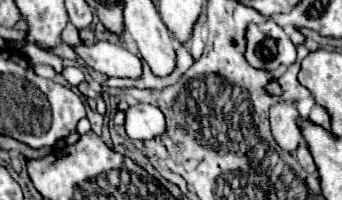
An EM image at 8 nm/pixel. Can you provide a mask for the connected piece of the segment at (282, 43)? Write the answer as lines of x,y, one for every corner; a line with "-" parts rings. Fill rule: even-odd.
273,21
251,23
245,29
247,63
255,69
273,71
279,65
291,65
295,61
295,45
287,37
287,33

